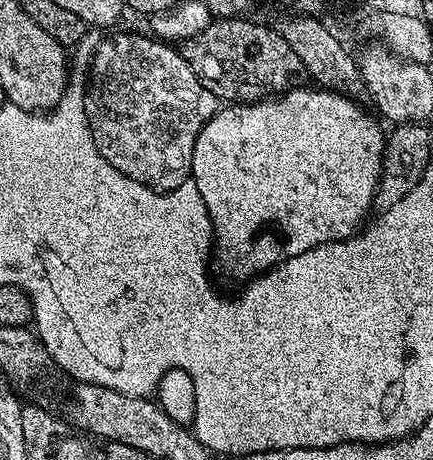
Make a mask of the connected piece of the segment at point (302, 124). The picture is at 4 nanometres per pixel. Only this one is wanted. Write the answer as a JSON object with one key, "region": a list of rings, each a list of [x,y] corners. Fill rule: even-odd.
{"region":[[[312,88],[316,90],[300,89],[285,90],[279,96],[261,98],[258,102],[225,105],[223,108],[217,109],[215,116],[202,128],[202,132],[198,132],[198,140],[194,144],[190,180],[196,185],[198,192],[202,192],[202,200],[206,200],[206,212],[210,212],[215,265],[217,262],[220,265],[221,272],[229,274],[232,278],[251,280],[257,274],[262,274],[265,270],[271,270],[279,262],[290,260],[310,248],[321,246],[338,238],[352,237],[361,229],[362,223],[369,217],[368,209],[371,211],[376,201],[376,189],[380,183],[380,170],[384,167],[386,130],[379,126],[381,123],[375,117],[372,119],[360,107],[361,103],[359,101],[350,99],[344,94],[337,94],[335,90],[325,90],[323,88]]]}

